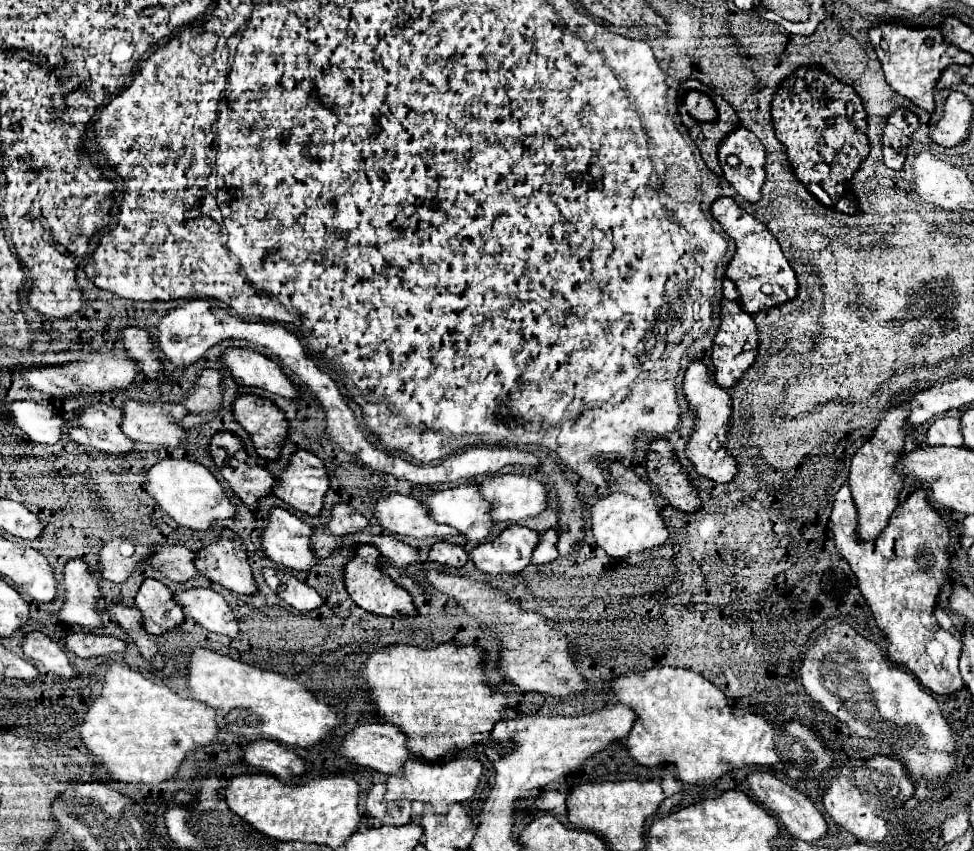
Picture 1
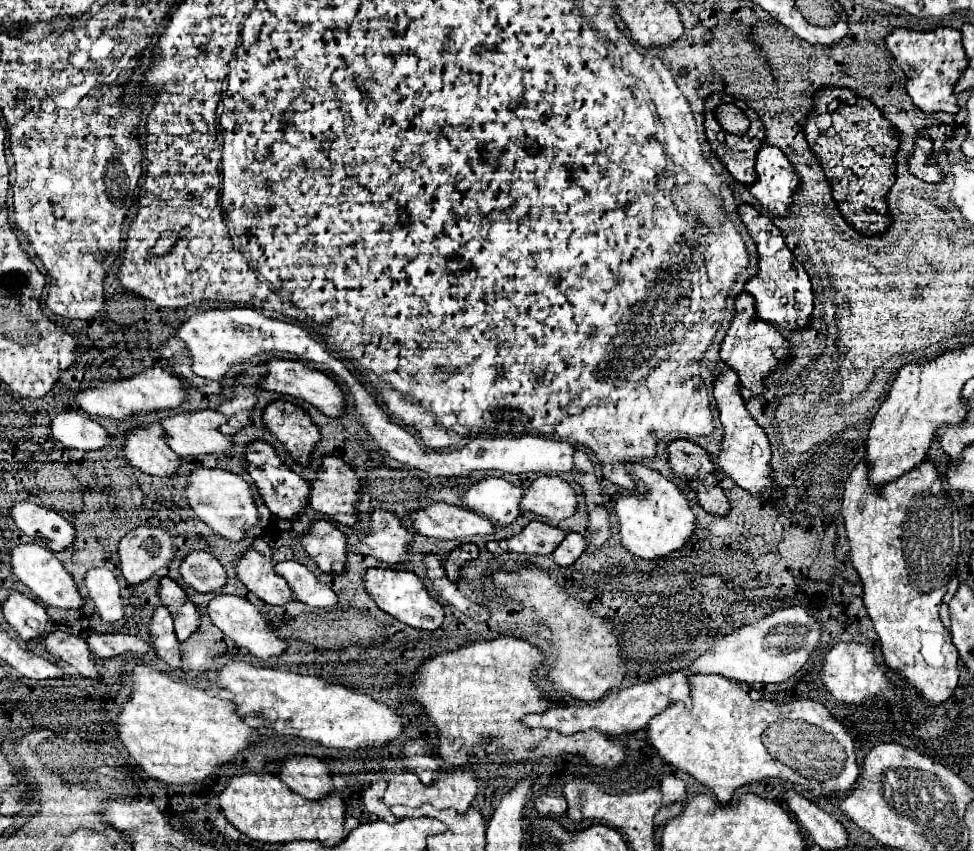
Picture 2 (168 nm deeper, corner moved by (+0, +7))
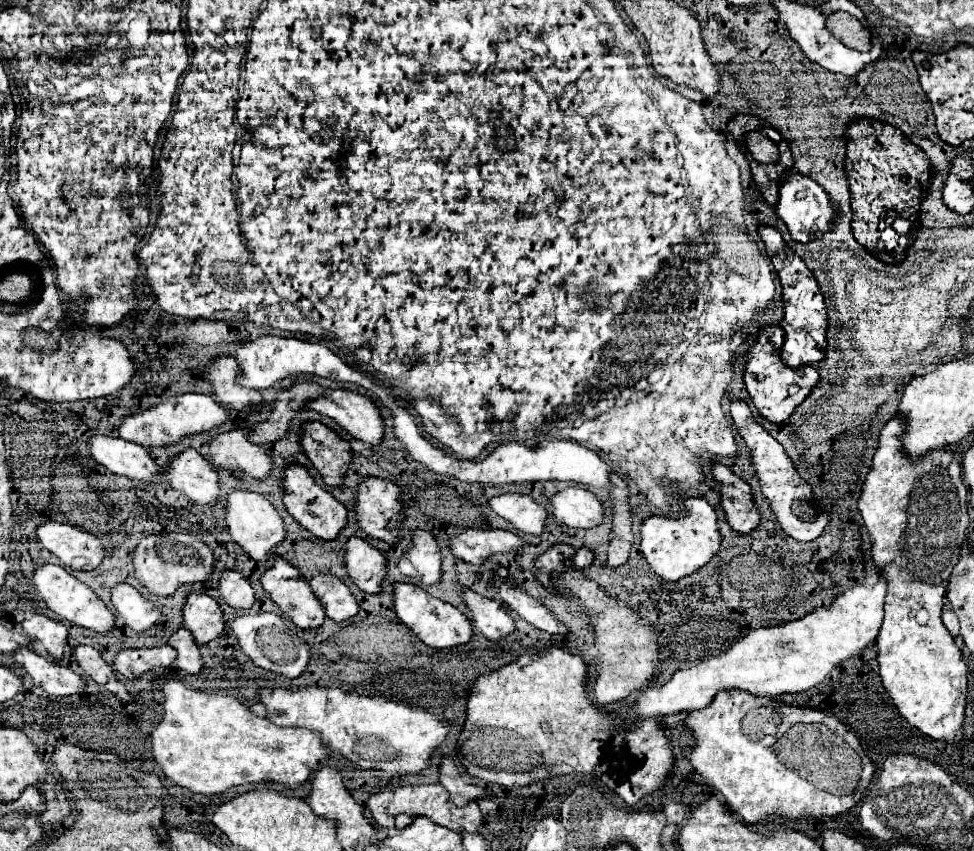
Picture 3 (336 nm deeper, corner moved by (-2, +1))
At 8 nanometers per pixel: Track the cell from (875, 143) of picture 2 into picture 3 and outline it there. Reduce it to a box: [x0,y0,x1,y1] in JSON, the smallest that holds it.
[843,124,929,262]

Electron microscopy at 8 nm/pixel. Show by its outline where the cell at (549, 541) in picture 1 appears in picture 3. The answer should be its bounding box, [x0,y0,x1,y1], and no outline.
[565,546,593,570]

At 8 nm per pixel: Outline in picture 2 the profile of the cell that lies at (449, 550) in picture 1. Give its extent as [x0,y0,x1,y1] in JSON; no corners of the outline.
[445,544,479,584]

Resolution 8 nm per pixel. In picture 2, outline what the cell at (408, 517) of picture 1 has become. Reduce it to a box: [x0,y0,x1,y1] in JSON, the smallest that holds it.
[411,502,495,540]

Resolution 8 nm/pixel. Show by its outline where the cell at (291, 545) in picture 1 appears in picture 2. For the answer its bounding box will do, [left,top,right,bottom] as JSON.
[299,520,347,574]

